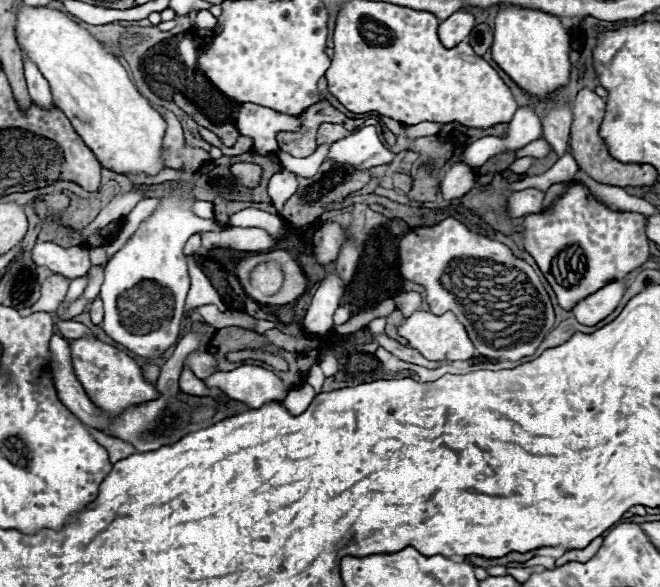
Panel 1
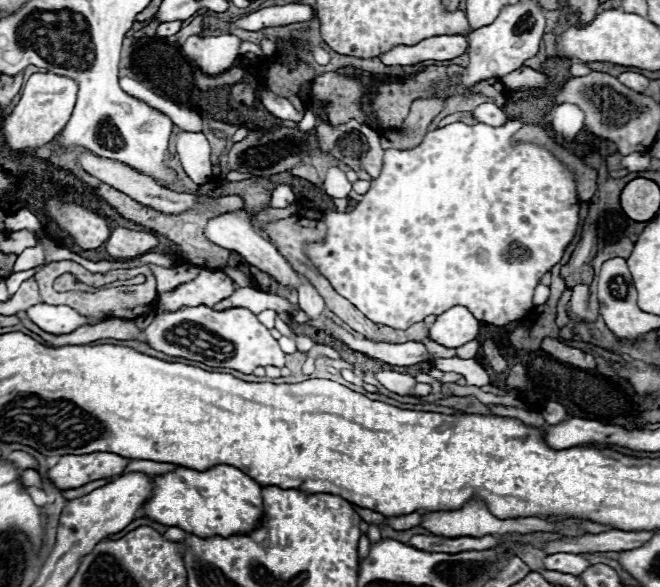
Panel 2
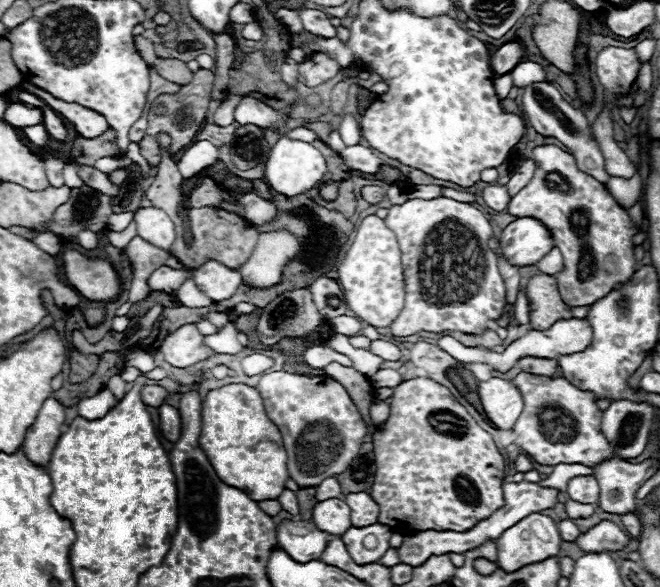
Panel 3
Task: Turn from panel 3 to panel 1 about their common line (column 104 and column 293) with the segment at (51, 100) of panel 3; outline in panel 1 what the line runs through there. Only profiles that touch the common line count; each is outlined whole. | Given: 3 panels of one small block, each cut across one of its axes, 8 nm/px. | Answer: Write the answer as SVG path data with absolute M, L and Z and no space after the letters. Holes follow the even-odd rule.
M242 104L236 128L242 136L250 136L254 140L254 152L264 156L268 152L276 152L276 134L278 132L296 132L298 118L290 118L286 114L278 114L274 110L266 110L254 104Z

